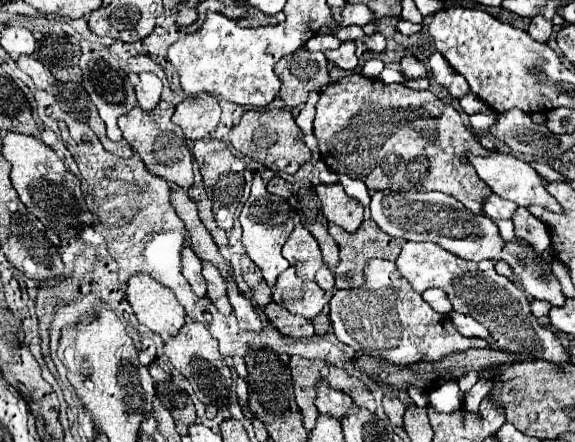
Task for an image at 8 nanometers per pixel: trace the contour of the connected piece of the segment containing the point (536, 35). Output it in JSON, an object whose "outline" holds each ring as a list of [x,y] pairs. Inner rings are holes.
{"outline":[[[533,17],[531,19],[531,25],[529,25],[529,35],[533,35],[533,39],[537,39],[537,41],[547,41],[549,39],[549,35],[551,35],[551,27],[553,27],[553,23],[551,21],[547,21],[545,17]]]}

